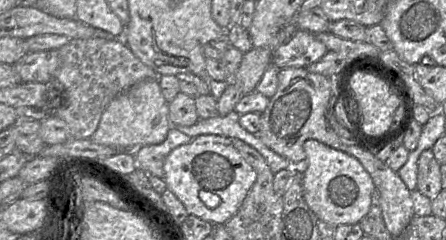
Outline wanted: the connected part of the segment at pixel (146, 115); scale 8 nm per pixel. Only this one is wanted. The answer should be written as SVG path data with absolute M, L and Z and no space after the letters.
M158 79L143 80L117 95L104 110L99 125L90 139L117 151L134 152L146 145L162 143L172 127L168 117L169 107Z

